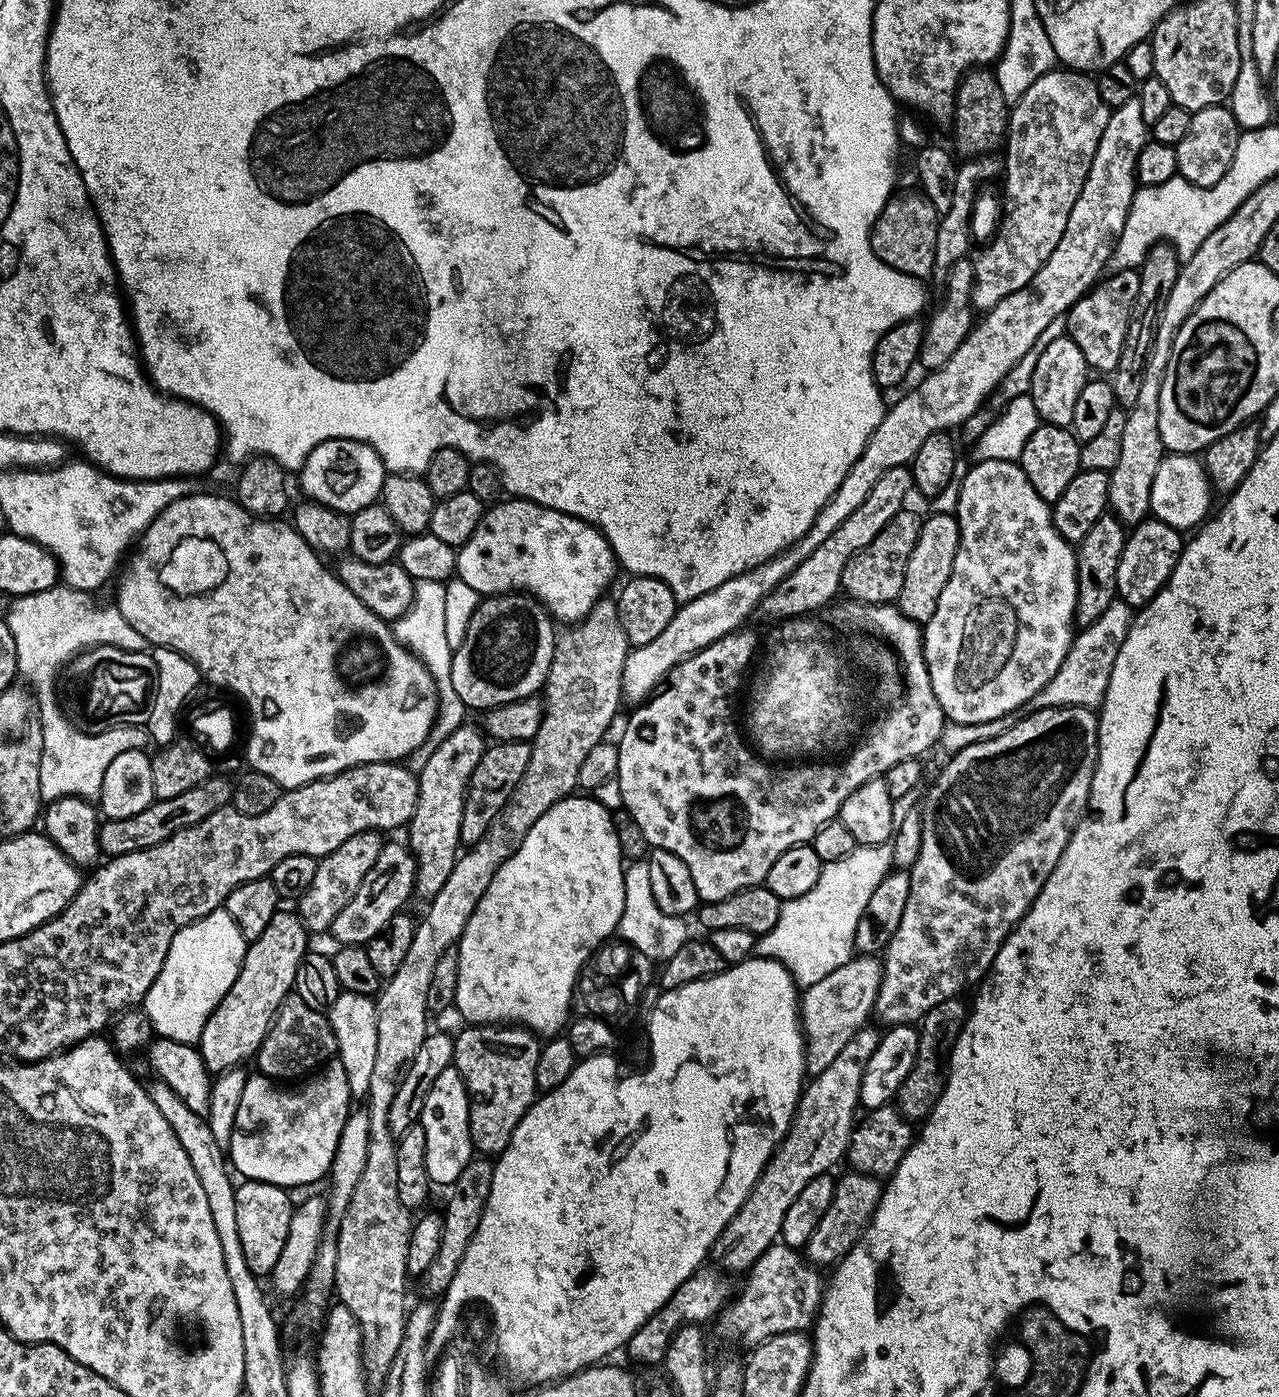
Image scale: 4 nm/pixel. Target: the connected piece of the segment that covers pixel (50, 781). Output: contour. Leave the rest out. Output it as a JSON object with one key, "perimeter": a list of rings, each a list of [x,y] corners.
{"perimeter":[[[41,709],[42,726],[42,762],[40,763],[41,801],[57,800],[63,796],[99,797],[102,790],[102,778],[106,778],[106,769],[110,762],[126,750],[147,749],[150,737],[143,727],[133,726],[129,732],[108,732],[108,736],[80,736],[72,732],[64,720],[60,720],[58,710]]]}

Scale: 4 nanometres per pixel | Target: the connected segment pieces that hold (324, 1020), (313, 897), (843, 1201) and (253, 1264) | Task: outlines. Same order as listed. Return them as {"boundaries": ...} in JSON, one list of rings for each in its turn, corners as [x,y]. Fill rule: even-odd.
{"boundaries":[[[[293,990],[278,1006],[266,1038],[256,1051],[254,1064],[260,1067],[257,1069],[261,1076],[269,1076],[277,1082],[296,1082],[327,1064],[336,1055],[334,1030],[330,1026],[327,1015],[314,1010],[314,1006],[305,1002],[302,994]]],[[[363,832],[354,834],[354,838],[346,838],[346,842],[338,846],[338,850],[319,857],[314,882],[310,882],[310,890],[306,890],[306,894],[302,894],[298,901],[300,921],[309,933],[327,933],[331,929],[334,918],[338,918],[338,914],[342,914],[342,910],[350,903],[350,898],[358,894],[362,878],[366,878],[366,874],[370,874],[370,866],[378,862],[378,854],[382,854],[385,843],[385,837],[381,833]]],[[[844,1170],[841,1176],[835,1177],[835,1181],[834,1198],[830,1198],[830,1206],[826,1209],[826,1214],[822,1214],[818,1227],[814,1229],[814,1234],[810,1234],[802,1249],[808,1263],[817,1266],[839,1264],[840,1259],[860,1241],[860,1236],[868,1229],[868,1224],[880,1201],[882,1184],[875,1176]]],[[[244,1180],[236,1190],[238,1210],[238,1238],[242,1238],[242,1254],[246,1254],[246,1266],[258,1278],[271,1277],[274,1262],[282,1255],[286,1233],[290,1231],[290,1218],[294,1200],[285,1189],[270,1182]]]]}

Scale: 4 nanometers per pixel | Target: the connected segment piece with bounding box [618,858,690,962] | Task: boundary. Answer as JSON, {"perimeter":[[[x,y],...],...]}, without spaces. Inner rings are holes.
{"perimeter":[[[647,859],[631,861],[624,869],[624,889],[626,902],[622,906],[622,918],[618,936],[623,943],[629,944],[651,959],[653,962],[663,962],[674,958],[674,954],[689,940],[690,932],[684,923],[685,917],[666,914],[654,902],[654,890],[650,890],[650,866]]]}

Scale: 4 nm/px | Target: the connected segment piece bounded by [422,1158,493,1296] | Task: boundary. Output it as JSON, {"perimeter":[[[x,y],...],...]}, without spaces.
{"perimeter":[[[473,1158],[458,1174],[456,1183],[451,1185],[452,1197],[448,1200],[448,1209],[443,1209],[444,1233],[442,1234],[442,1246],[438,1246],[438,1258],[430,1262],[430,1270],[425,1272],[422,1283],[426,1291],[434,1296],[443,1294],[450,1286],[462,1258],[466,1254],[466,1246],[474,1238],[478,1230],[478,1222],[482,1222],[482,1214],[486,1206],[486,1198],[490,1194],[490,1182],[492,1181],[493,1161],[488,1158]]]}

